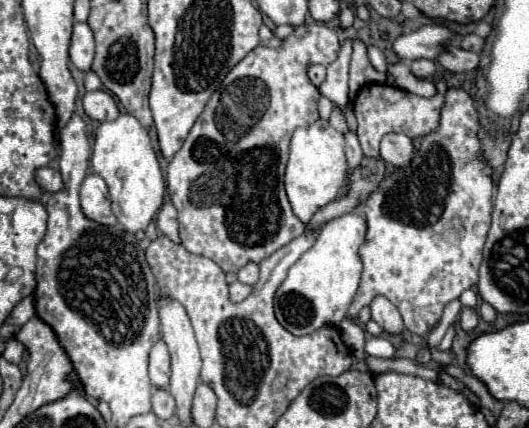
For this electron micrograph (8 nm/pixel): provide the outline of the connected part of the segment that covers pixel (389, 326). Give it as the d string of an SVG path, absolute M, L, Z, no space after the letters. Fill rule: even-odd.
M377 296L377 300L373 300L371 318L383 328L385 334L401 334L405 330L401 314L389 300L385 300L385 296Z

